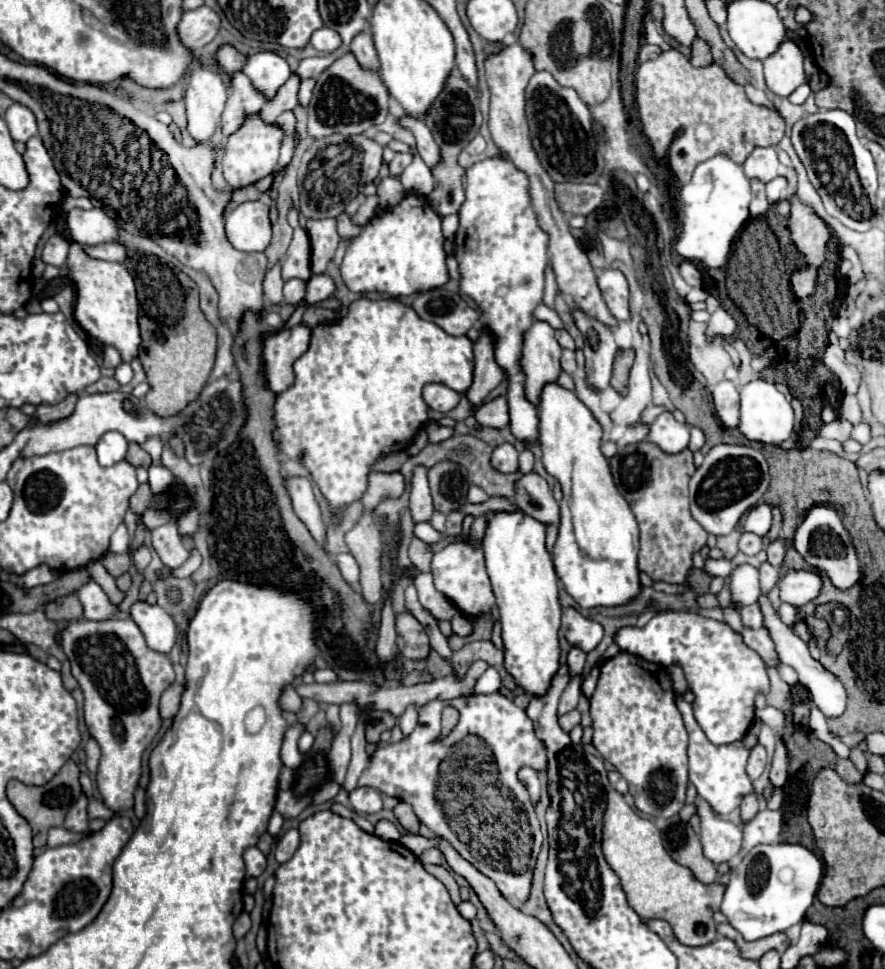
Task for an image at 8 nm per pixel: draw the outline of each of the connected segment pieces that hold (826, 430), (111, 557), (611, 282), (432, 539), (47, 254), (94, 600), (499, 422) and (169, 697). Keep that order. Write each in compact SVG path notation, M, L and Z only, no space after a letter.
M836 419L832 423L826 423L820 429L820 437L828 437L828 439L838 439L838 441L846 441L852 433L852 423L844 421L844 419Z
M106 553L100 561L106 565L106 569L108 569L108 573L110 573L112 577L118 577L118 575L126 573L128 567L130 567L130 557L128 557L128 553L122 553L122 555Z
M602 269L598 273L598 285L610 313L622 321L630 319L630 289L620 269Z
M430 523L416 525L416 527L414 527L414 535L416 535L418 539L422 539L424 543L428 543L428 545L438 543L438 541L442 541L442 539L444 539L444 533L438 533Z
M54 233L44 245L42 261L56 265L56 267L62 267L66 263L66 257L68 257L68 247L70 247L70 243L62 235Z
M94 581L84 583L78 591L78 599L84 607L84 617L88 620L107 620L112 619L120 609L108 599L108 595L96 585Z
M496 397L496 399L484 403L482 407L476 409L474 417L484 427L494 427L494 429L508 427L508 407L506 407L506 399L504 397Z
M170 685L162 697L160 697L160 717L162 719L172 719L178 711L180 705L180 695L182 695L182 685Z

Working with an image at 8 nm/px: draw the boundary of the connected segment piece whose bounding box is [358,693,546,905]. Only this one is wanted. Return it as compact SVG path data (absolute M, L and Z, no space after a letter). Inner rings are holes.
M500 693L464 695L450 699L448 703L426 703L420 709L418 727L412 735L400 743L376 749L372 763L362 773L358 785L374 787L414 805L416 815L424 825L452 843L468 863L490 877L504 899L520 905L530 897L534 867L542 847L534 803L516 777L516 771L524 765L546 767L546 749L534 735L532 721L526 717L524 709L516 707ZM446 705L458 709L460 721L450 737L440 739L440 715Z

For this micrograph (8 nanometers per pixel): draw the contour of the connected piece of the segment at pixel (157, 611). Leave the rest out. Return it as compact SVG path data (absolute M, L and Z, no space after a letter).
M136 601L130 607L130 615L144 633L150 649L158 653L168 653L172 649L176 641L176 623L160 605Z

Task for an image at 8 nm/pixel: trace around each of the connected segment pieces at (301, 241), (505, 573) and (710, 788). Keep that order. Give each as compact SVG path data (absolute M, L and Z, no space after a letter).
M291 208L288 213L288 222L294 229L294 239L284 255L282 261L282 277L288 279L310 279L312 277L310 267L310 241L308 233L298 222L299 212Z
M492 513L488 521L488 529L484 533L484 557L486 569L492 581L492 591L496 595L496 605L500 611L500 625L502 625L502 641L504 641L504 667L514 677L514 683L524 689L530 697L544 697L552 687L552 681L560 669L560 645L558 645L558 631L560 631L560 615L562 607L558 603L558 577L546 551L544 543L546 527L532 517L518 513Z
M680 695L676 697L676 705L684 717L686 731L690 735L690 745L688 745L688 759L690 759L690 783L696 787L698 795L710 803L710 807L718 815L726 815L732 809L736 809L742 799L752 791L752 781L746 775L746 761L750 755L750 749L744 747L742 741L726 743L726 745L714 745L708 741L704 731L700 729L692 705L686 703Z

